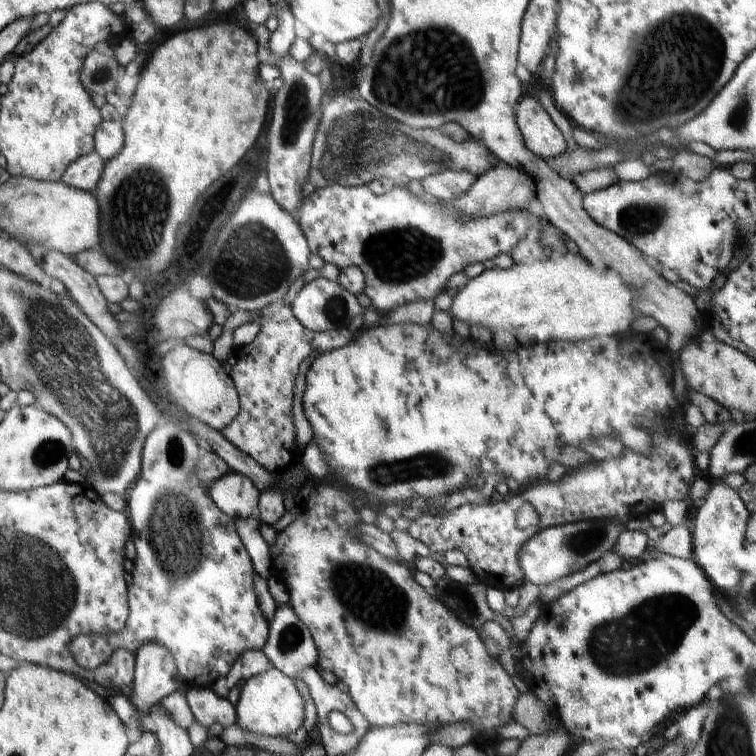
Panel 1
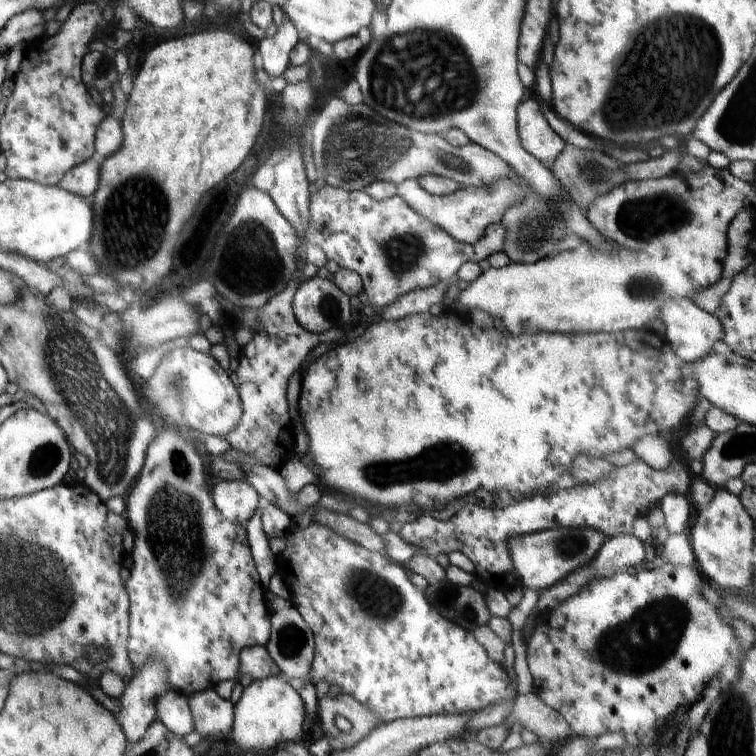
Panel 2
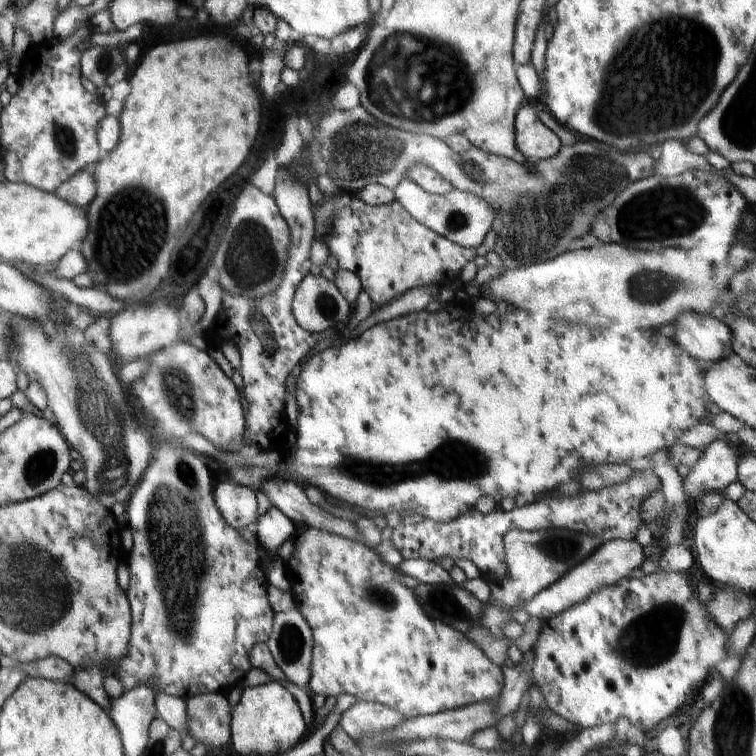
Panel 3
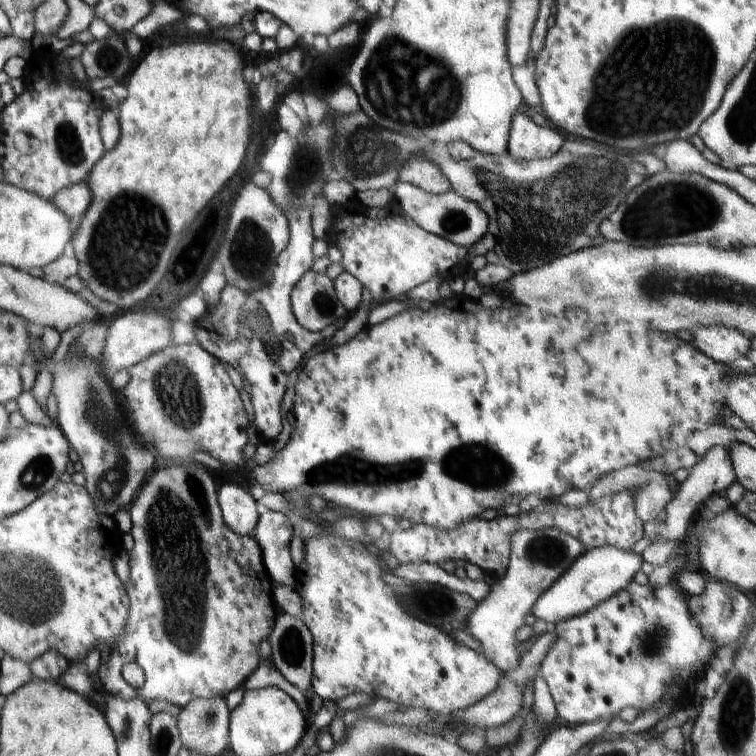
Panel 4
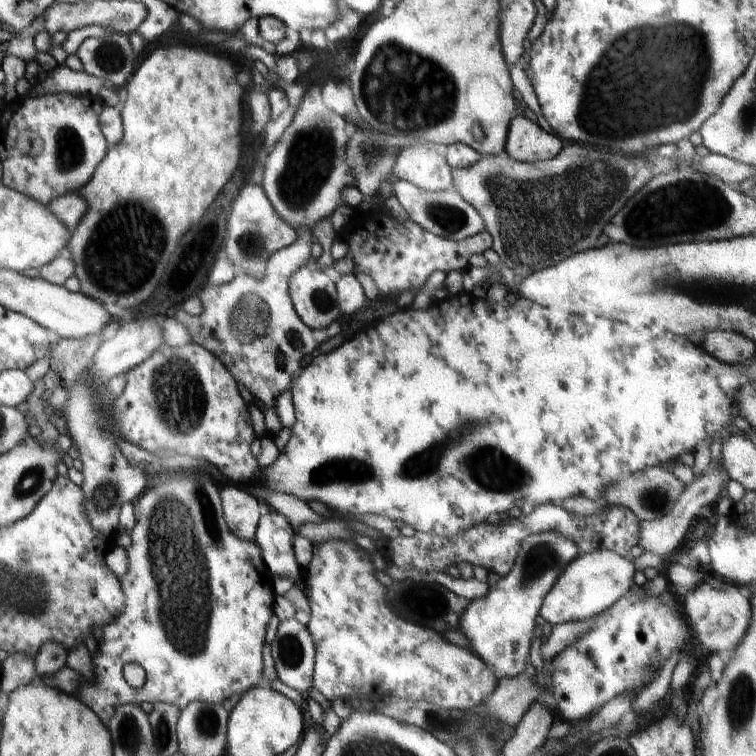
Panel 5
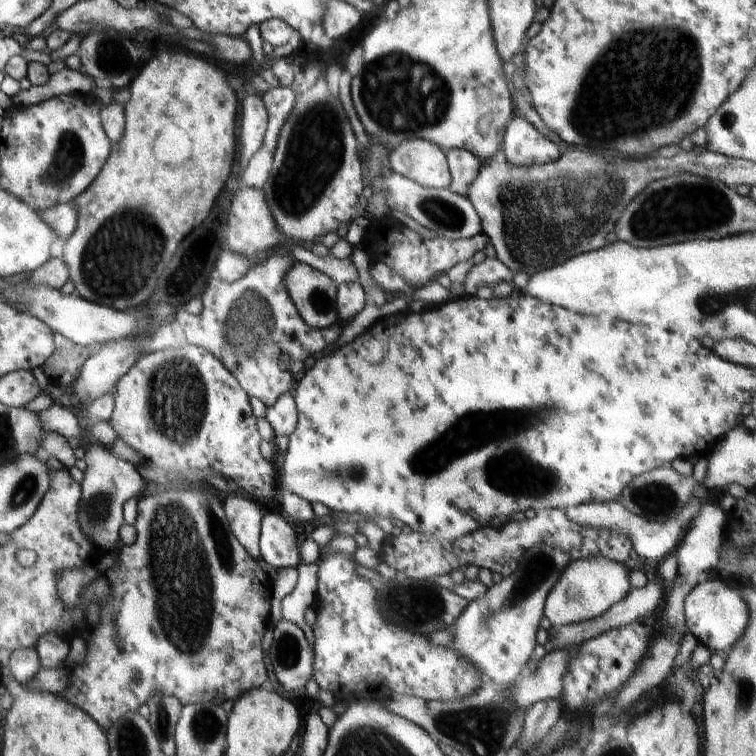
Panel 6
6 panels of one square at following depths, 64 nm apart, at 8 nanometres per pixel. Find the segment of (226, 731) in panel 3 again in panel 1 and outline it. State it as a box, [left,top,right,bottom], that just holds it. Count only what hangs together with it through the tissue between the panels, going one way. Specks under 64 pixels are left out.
[185,688,238,729]

